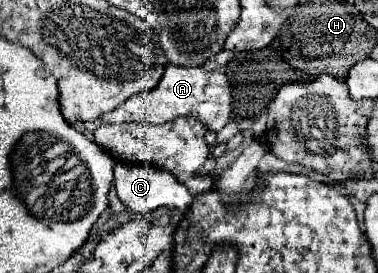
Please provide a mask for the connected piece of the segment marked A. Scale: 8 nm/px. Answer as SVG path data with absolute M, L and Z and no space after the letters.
M168 64L164 68L164 74L162 74L162 80L158 82L158 86L150 88L148 92L130 96L130 100L126 100L116 110L102 114L100 120L106 124L114 124L114 122L160 124L160 122L168 122L178 116L192 116L192 118L198 118L208 130L218 132L220 128L224 128L224 124L230 118L230 102L232 102L230 82L228 82L226 74L206 72L200 66L186 68L186 66Z

